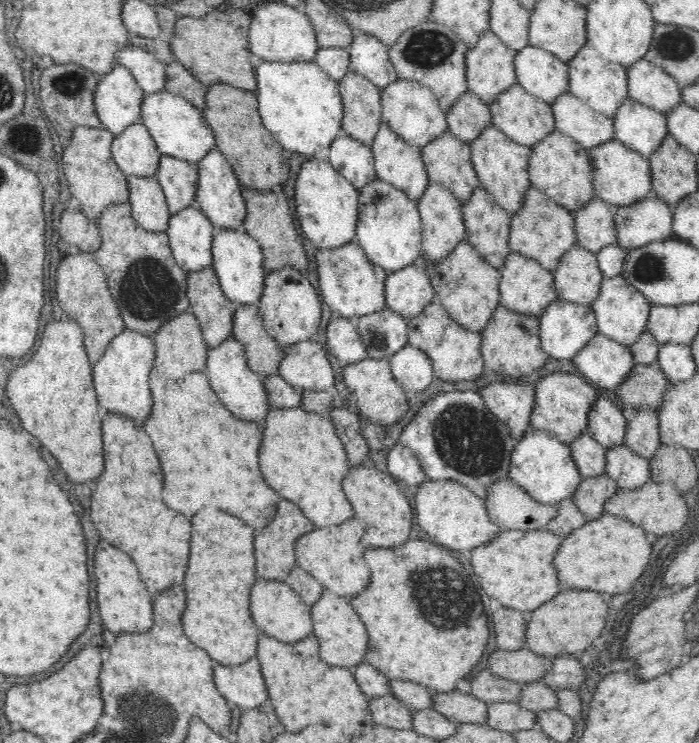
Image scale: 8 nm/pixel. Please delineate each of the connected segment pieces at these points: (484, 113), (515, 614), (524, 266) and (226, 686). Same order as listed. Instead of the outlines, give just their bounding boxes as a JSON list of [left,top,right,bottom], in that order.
[[446,90,491,144],[492,605,527,651],[499,252,558,318],[212,656,267,711]]

